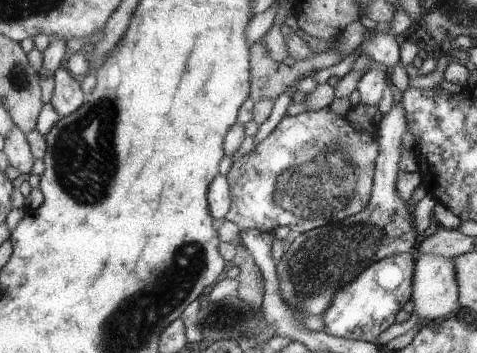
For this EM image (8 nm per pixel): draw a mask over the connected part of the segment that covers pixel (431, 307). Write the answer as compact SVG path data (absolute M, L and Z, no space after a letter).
M422 253L415 260L415 274L411 300L414 302L414 313L420 320L429 320L430 324L456 314L460 308L459 287L456 279L456 268L452 258L433 253Z

